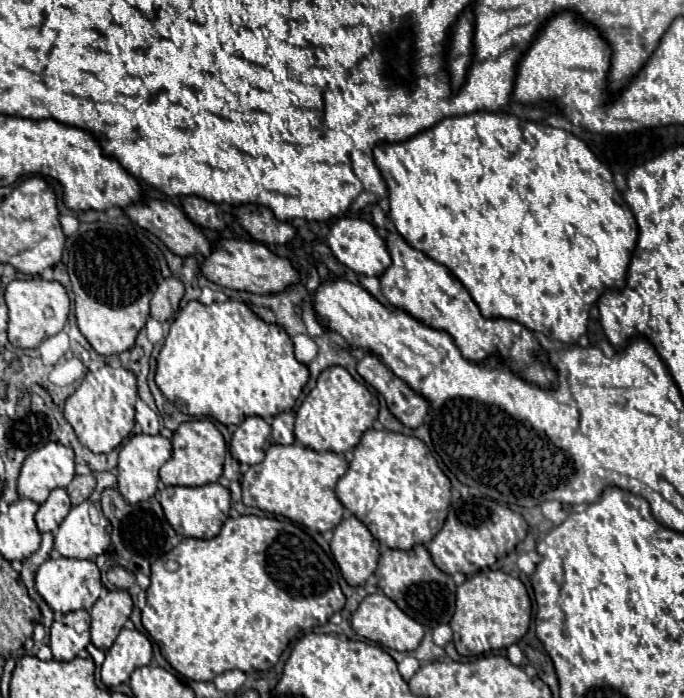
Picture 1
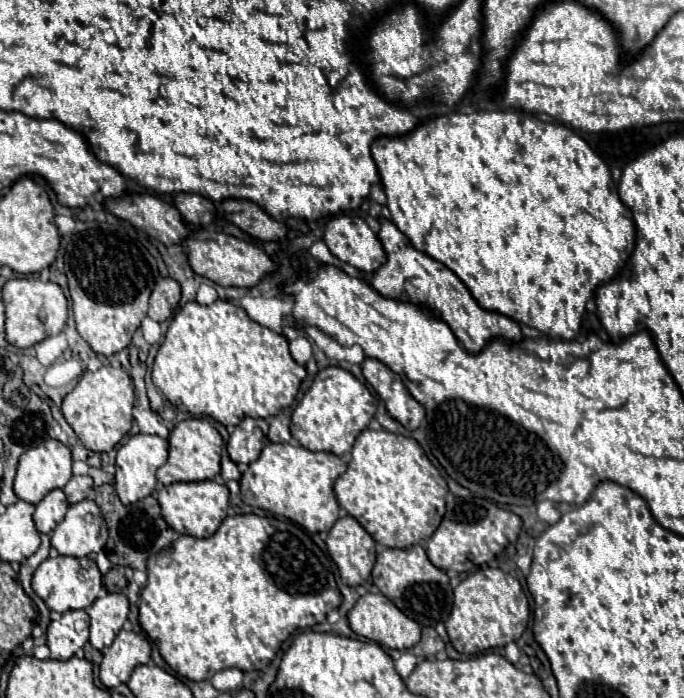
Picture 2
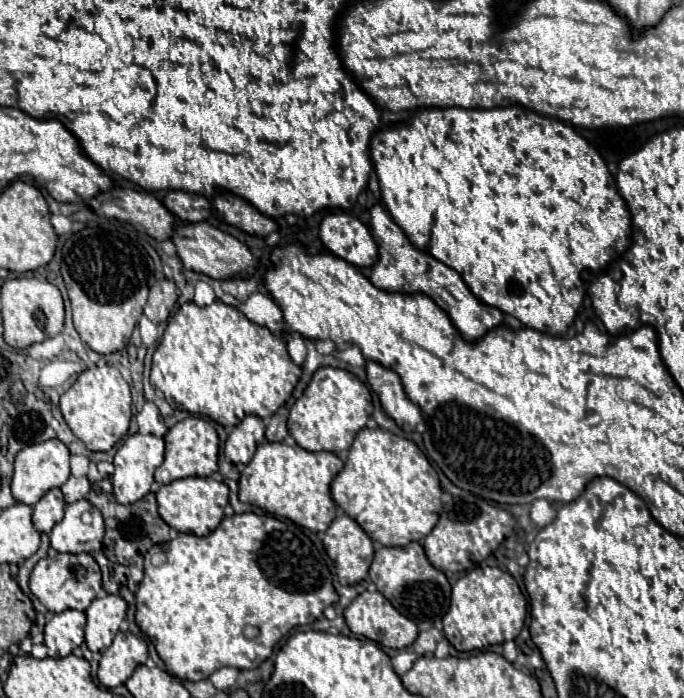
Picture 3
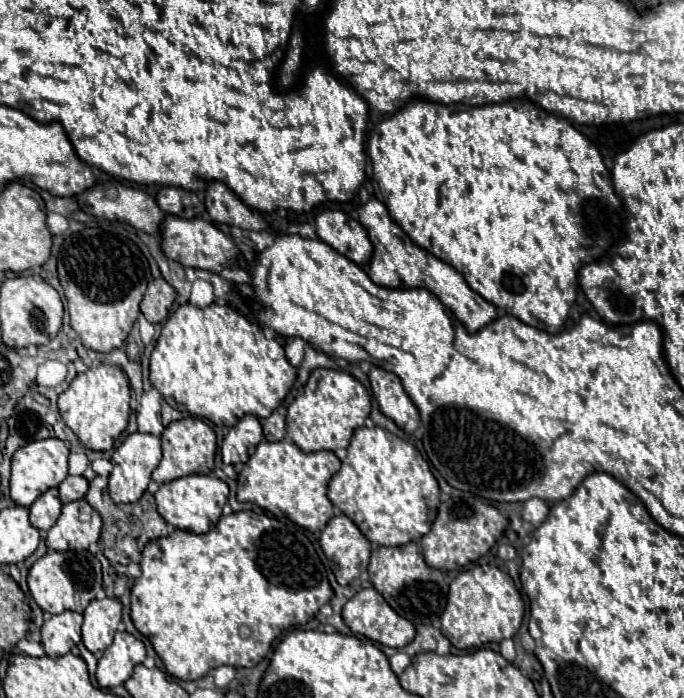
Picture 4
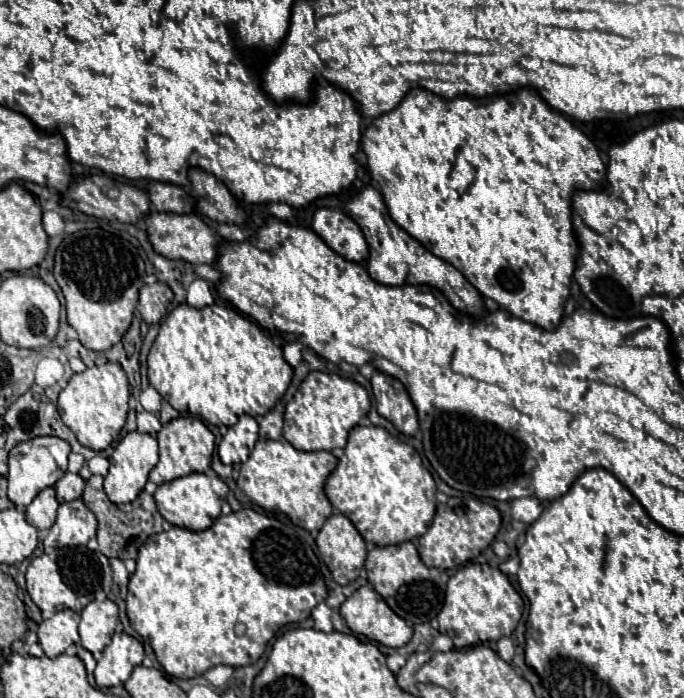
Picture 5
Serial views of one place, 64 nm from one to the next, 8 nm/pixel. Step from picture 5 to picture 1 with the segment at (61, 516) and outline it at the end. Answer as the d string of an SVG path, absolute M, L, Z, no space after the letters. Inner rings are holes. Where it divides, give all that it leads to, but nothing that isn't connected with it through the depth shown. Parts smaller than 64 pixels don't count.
M84 500L72 506L68 516L54 532L54 548L66 558L88 558L94 560L110 546L112 526L98 510L98 522L92 522L90 508L94 502Z

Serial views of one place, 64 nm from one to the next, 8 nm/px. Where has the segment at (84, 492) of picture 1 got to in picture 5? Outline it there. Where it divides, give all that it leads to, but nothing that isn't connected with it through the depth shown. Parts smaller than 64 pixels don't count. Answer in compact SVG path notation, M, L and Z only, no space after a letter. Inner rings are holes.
M66 472L56 484L54 484L54 490L56 490L56 498L58 502L70 502L70 500L76 500L82 496L82 490L84 490L84 480L78 476L78 474L72 474L72 472Z

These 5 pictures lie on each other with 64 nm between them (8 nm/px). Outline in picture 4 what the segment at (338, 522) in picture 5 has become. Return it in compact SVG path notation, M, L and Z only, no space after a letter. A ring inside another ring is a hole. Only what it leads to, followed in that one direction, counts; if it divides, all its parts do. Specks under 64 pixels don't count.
M344 514L334 516L326 524L320 536L320 546L326 558L340 568L340 572L336 568L340 584L350 584L368 568L370 542Z

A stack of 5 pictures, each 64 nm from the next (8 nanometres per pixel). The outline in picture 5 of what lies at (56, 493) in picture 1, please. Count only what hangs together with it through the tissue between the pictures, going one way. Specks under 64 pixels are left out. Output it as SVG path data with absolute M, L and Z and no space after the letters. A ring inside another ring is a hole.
M44 488L26 508L26 520L38 528L38 530L48 530L54 520L56 520L56 510L58 510L58 500L54 488Z

